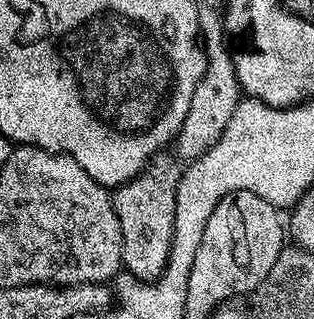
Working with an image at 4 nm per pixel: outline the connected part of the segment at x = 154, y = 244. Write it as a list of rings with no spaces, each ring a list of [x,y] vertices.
[[[164,150],[157,152],[135,178],[111,193],[112,205],[118,214],[118,226],[122,226],[123,267],[127,275],[149,282],[163,274],[174,238],[176,195],[182,164],[175,155],[168,154]]]

